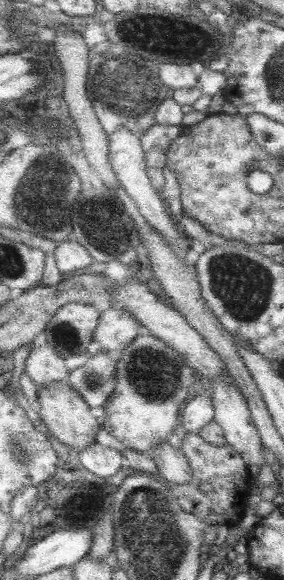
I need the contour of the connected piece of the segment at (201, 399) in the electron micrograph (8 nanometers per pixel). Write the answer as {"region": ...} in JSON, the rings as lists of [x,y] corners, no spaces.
{"region":[[[203,392],[201,396],[197,394],[187,406],[185,406],[185,412],[183,412],[183,424],[181,424],[181,430],[185,434],[189,432],[199,432],[207,426],[215,422],[215,404],[213,404],[213,398],[209,392]]]}

